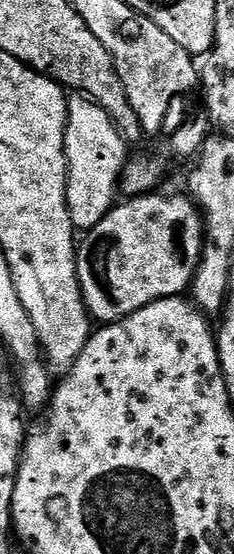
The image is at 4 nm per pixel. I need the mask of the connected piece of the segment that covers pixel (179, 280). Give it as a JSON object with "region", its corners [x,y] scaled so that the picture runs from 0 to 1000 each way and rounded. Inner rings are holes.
{"region":[[[624,352],[487,368],[466,386],[342,430],[329,502],[385,574],[479,583],[718,536],[774,536],[821,516],[876,446],[859,379],[803,354]]]}

